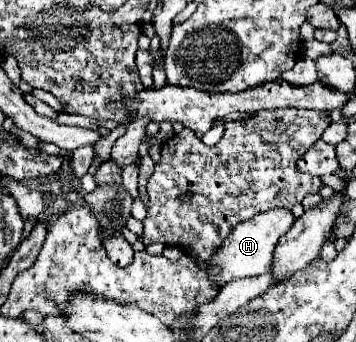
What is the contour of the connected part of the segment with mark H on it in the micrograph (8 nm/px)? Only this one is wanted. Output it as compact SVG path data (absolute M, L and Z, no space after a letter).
M275 208L275 210L267 210L267 212L257 214L249 222L237 224L233 228L233 232L225 238L223 246L219 246L217 252L211 256L211 260L207 262L207 276L209 276L209 280L217 288L221 288L227 282L237 280L237 278L249 278L249 276L267 274L277 242L291 228L293 222L295 222L295 216L289 210Z

